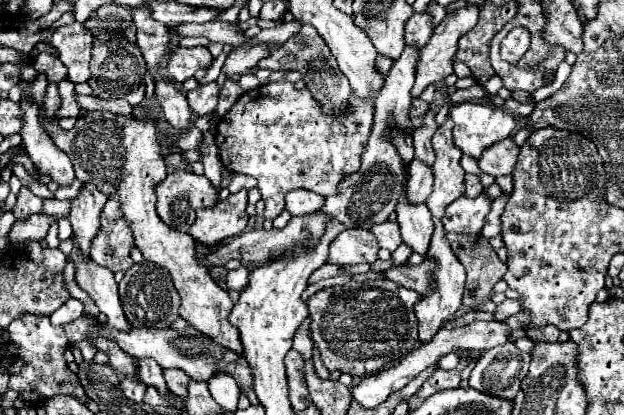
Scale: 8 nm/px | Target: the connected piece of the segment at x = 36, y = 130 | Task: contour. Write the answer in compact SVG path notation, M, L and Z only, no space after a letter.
M22 95L24 127L22 127L22 145L30 159L40 167L40 173L46 173L58 185L70 185L74 179L74 169L66 153L62 153L44 127L38 121L38 107Z

